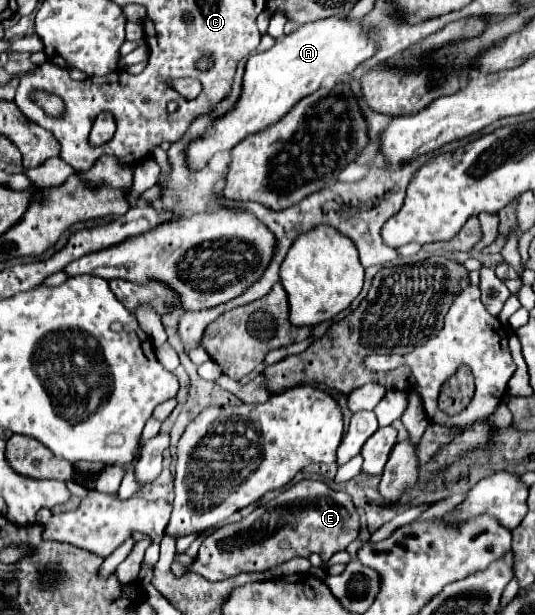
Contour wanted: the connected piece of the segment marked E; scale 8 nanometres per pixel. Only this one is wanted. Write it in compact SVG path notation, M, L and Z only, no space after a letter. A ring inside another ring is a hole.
M304 479L284 489L276 499L260 505L238 523L208 533L200 545L198 557L190 567L172 565L176 577L192 571L208 581L224 581L238 573L262 573L294 557L310 557L318 553L328 561L334 553L346 549L360 531L358 511L344 491L334 491L322 479Z

